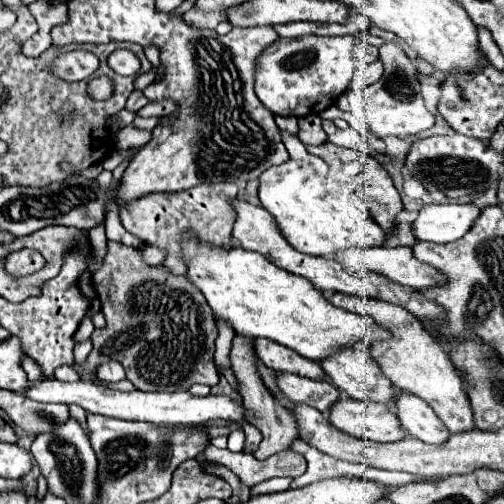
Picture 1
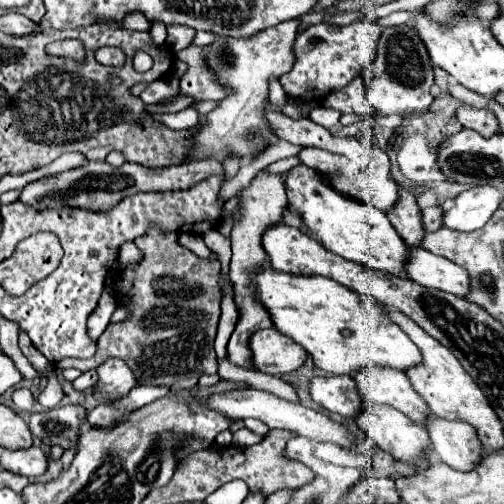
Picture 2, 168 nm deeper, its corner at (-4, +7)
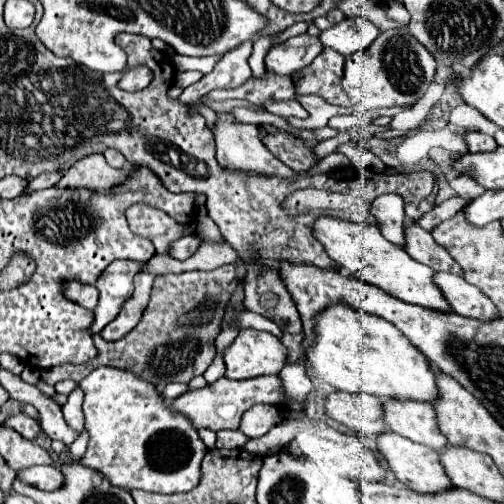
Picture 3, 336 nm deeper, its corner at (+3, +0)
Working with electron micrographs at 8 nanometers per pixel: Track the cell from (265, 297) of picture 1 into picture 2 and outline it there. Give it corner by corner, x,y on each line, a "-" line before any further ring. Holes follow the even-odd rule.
265,264
253,270
251,292
255,302
269,312
273,326
301,344
307,354
313,356
315,366
331,374
351,374
367,364
407,370
421,360
419,348
399,324
391,322
379,310
375,300
367,298
367,304
363,304
357,292
351,292
331,278
295,276

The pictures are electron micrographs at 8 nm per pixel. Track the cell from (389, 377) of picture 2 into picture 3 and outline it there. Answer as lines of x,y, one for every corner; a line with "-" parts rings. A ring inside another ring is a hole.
384,401
384,421
388,431
398,433
414,443
422,443
442,453
446,447
446,439
436,423
436,411
430,403
418,401

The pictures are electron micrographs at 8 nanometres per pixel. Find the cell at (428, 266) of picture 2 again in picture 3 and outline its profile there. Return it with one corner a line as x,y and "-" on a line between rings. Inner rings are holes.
436,273
434,281
438,283
444,297
448,299
448,303
458,315
480,319
480,321
500,319
496,305
474,285
468,285
464,277
452,273

